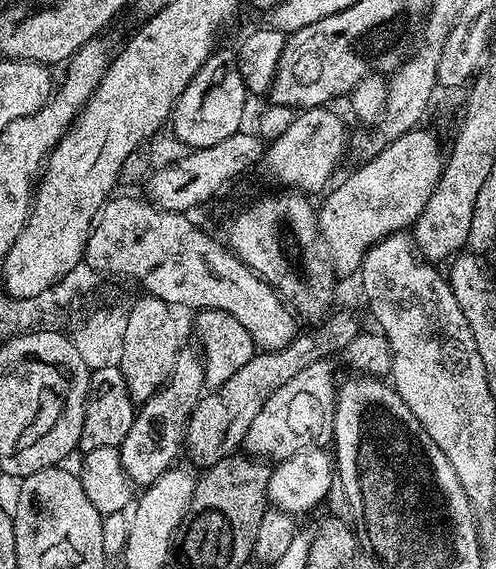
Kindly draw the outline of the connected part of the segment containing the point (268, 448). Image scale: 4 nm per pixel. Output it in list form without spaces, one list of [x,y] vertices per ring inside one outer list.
[[[327,357],[314,361],[291,381],[281,385],[281,389],[277,389],[269,401],[265,401],[261,413],[257,413],[253,425],[249,425],[249,433],[243,442],[242,450],[248,456],[278,461],[293,457],[293,453],[332,442],[335,433],[337,379],[334,379],[335,367],[330,361]]]

